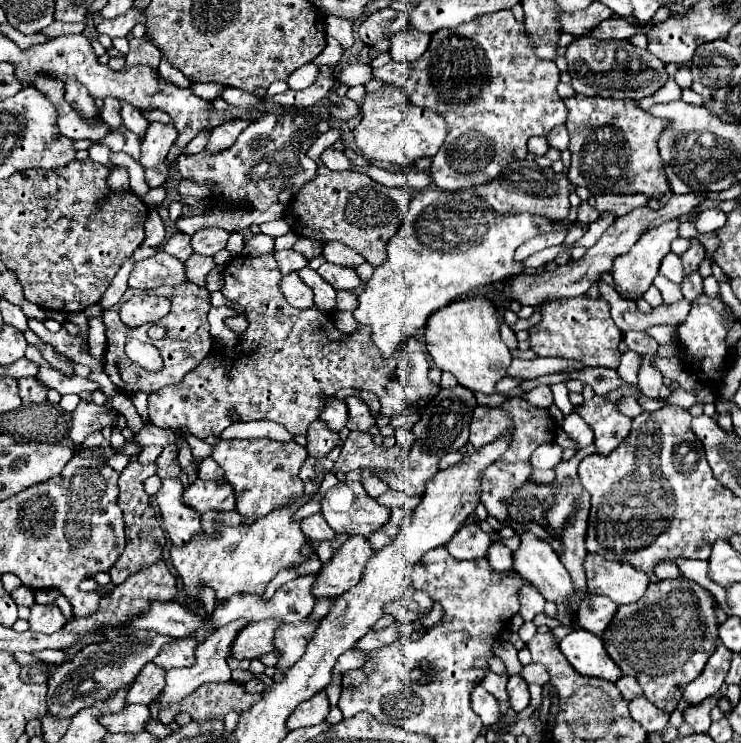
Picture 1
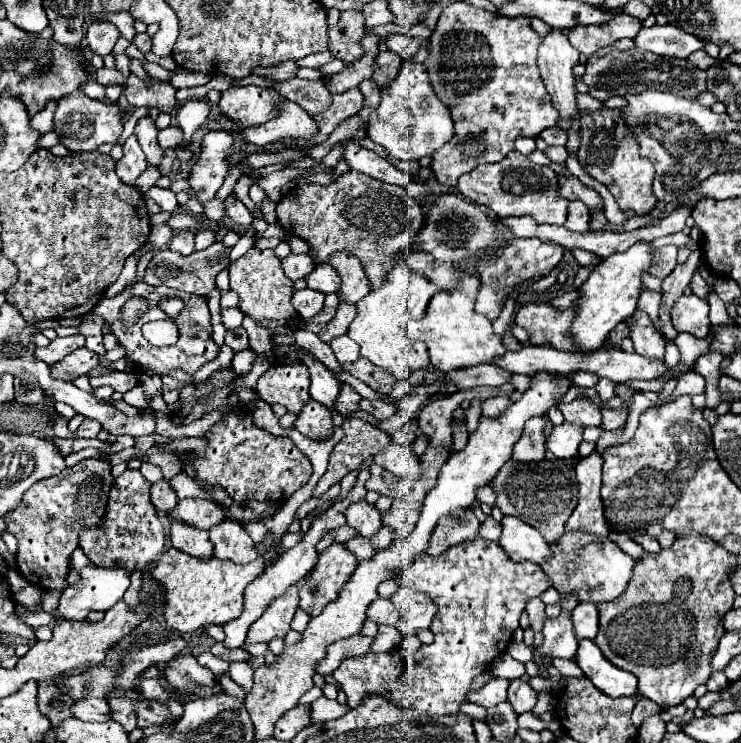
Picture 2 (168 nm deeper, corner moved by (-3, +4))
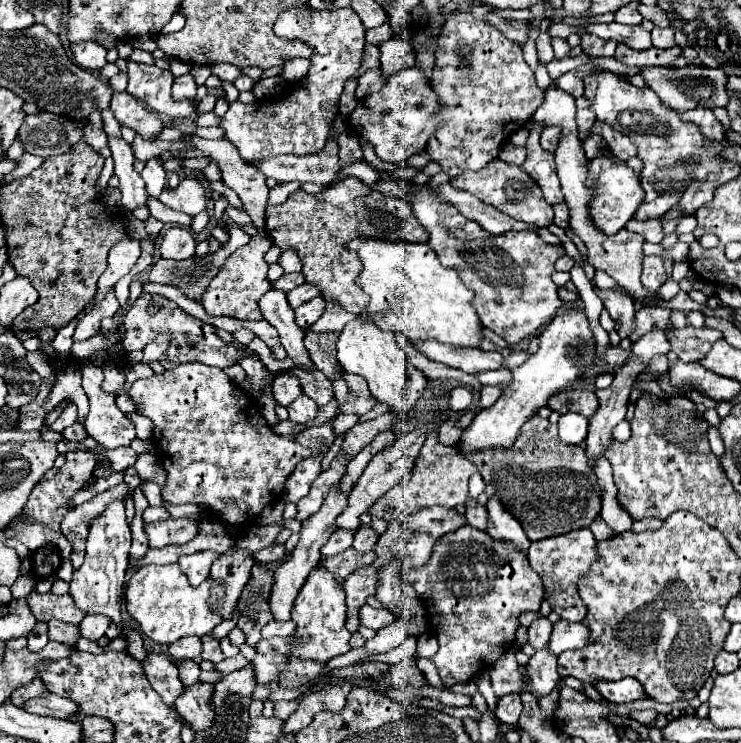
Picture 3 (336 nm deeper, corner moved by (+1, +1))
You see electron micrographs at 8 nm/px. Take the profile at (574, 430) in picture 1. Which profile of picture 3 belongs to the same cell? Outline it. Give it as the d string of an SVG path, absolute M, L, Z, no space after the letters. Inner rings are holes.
M570 388L570 390L562 390L562 394L556 394L552 398L550 406L552 406L552 410L558 410L560 414L576 412L586 418L592 418L594 412L598 410L598 400L592 390Z

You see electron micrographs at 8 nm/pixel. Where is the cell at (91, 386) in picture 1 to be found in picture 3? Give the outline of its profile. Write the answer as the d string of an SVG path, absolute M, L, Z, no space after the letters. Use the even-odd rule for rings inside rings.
M182 364L166 370L164 374L154 374L134 382L130 396L138 404L140 414L154 422L154 440L160 448L162 466L168 474L162 486L164 502L206 506L224 524L241 530L244 530L246 520L252 521L260 516L266 506L276 504L272 501L282 497L286 478L294 472L296 464L304 458L310 458L312 454L310 448L300 446L296 440L278 436L267 424L260 406L220 368L204 364Z

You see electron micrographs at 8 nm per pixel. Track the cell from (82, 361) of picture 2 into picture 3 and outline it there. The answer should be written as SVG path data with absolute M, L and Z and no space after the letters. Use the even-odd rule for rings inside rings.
M42 384L42 390L40 390L40 394L36 396L36 400L30 402L28 406L22 406L22 408L18 410L20 420L18 420L18 424L16 424L16 430L30 432L30 430L38 430L38 428L44 426L44 416L46 416L46 412L42 410L42 402L48 398L48 394L50 394L50 392L48 392L46 384Z

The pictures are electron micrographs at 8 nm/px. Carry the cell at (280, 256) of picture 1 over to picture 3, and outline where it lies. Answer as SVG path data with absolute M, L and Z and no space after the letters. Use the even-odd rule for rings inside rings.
M296 272L296 274L284 274L278 282L274 282L274 288L282 290L282 292L290 292L300 284L304 284L304 274Z

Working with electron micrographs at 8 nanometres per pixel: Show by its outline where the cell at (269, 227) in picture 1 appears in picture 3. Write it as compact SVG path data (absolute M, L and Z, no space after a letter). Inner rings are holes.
M228 206L228 208L226 208L226 216L228 216L234 224L238 224L238 226L242 226L242 224L250 224L250 216L248 216L242 208Z

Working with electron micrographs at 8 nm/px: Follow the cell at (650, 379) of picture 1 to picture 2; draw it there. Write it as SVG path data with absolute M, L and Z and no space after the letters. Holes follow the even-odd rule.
M634 311L634 325L630 327L630 339L634 341L634 351L650 359L664 359L664 337L654 329L646 313Z

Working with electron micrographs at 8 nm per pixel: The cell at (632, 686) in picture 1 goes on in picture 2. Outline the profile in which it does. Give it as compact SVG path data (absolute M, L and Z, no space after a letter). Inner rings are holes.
M636 693L634 699L636 699L636 707L634 707L634 711L632 711L632 723L634 723L636 727L640 727L640 723L642 723L650 713L660 711L660 707L654 705L654 703L650 703L650 699L646 699L646 697L640 695L640 693Z

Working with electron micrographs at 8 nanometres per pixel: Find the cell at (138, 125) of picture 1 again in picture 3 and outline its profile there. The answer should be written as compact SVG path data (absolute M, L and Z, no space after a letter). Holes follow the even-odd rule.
M154 158L154 160L148 160L142 174L140 174L146 182L146 190L150 196L158 198L160 192L164 190L166 186L166 172L162 168L162 160L160 158Z

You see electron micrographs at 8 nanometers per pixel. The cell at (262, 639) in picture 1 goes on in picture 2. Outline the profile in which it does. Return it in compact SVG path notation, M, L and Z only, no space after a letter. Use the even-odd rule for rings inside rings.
M302 581L294 583L282 597L270 603L266 613L250 625L246 643L270 643L272 639L284 637L290 631L290 623L294 617L294 611L298 607L298 591L302 587Z

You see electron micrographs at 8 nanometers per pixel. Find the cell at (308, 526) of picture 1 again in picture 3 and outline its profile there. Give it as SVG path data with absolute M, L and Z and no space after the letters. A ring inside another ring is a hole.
M274 544L274 546L270 546L270 548L264 548L264 550L260 550L260 552L252 554L252 556L254 556L254 560L256 560L256 562L262 562L262 564L276 562L276 560L280 560L280 558L284 556L284 546L280 546L280 544Z

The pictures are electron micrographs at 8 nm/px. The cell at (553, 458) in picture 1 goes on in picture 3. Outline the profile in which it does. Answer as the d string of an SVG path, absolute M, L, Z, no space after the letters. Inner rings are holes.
M564 414L558 422L560 428L560 440L564 444L580 444L586 440L588 434L588 420L580 414Z

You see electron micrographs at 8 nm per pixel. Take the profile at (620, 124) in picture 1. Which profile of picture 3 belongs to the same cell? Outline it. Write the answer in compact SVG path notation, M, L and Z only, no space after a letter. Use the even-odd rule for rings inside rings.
M606 156L590 160L590 186L594 186L594 194L590 196L590 210L594 216L594 224L604 234L616 234L618 230L622 230L644 198L644 190L638 182L636 172L628 168L624 162L612 164L612 160Z

